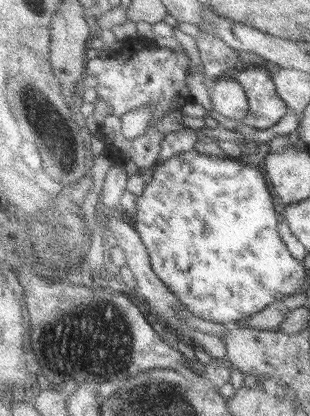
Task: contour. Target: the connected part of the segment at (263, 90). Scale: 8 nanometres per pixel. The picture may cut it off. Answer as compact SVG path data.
M242 65L231 75L248 95L250 110L243 122L255 129L269 129L277 125L285 115L292 113L290 107L276 90L276 83L265 66Z

